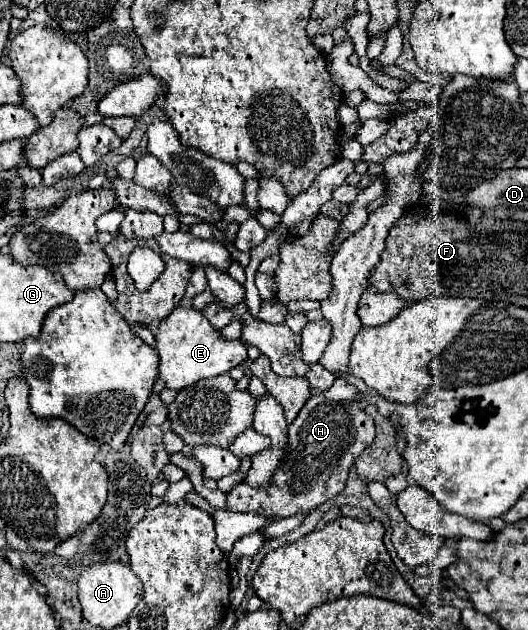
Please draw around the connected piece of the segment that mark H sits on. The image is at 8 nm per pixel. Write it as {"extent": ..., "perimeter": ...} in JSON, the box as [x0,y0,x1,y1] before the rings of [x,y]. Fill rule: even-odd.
{"extent":[227,397,375,519],"perimeter":[[[311,397],[289,425],[289,445],[271,485],[253,489],[245,481],[227,493],[227,509],[239,513],[273,515],[275,519],[291,517],[301,511],[313,511],[345,489],[347,473],[357,455],[375,439],[373,419],[361,411],[357,401],[333,403],[325,397]]]}

